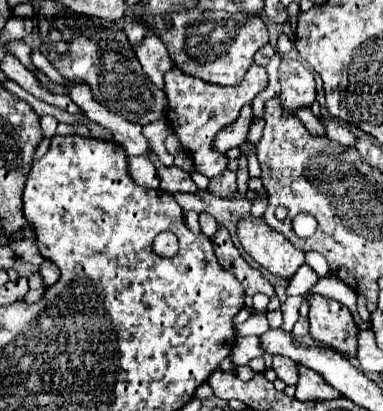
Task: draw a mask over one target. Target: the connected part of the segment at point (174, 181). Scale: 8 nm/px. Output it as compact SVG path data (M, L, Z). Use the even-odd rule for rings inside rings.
M149 153L147 157L157 167L157 173L159 173L159 179L161 179L161 189L165 189L171 195L177 193L177 191L185 191L185 193L195 193L197 191L197 187L193 185L189 173L181 171L177 165L171 165L171 167L161 165L161 161L157 159L155 153Z

